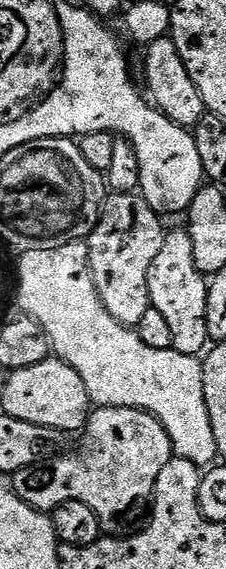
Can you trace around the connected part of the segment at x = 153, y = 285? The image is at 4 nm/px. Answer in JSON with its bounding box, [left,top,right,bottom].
[148,229,209,356]

